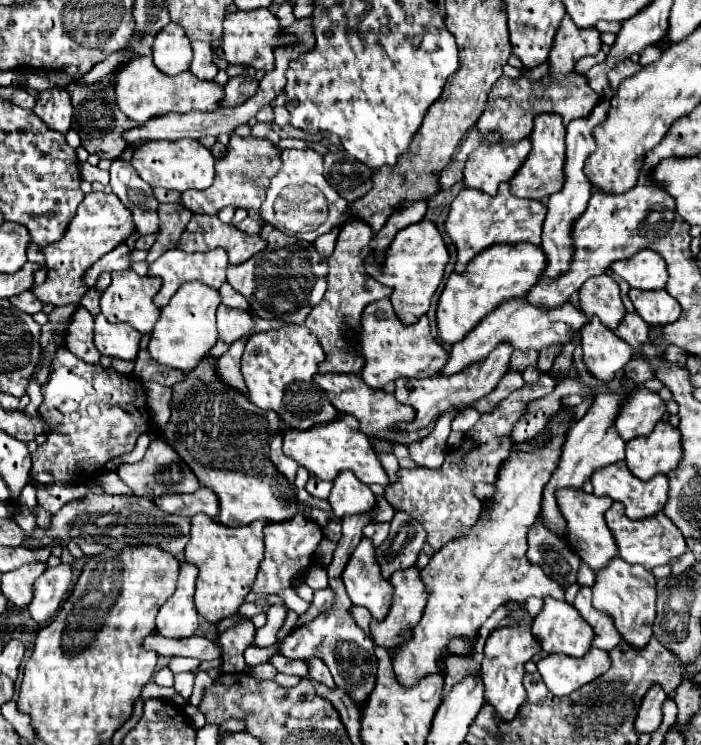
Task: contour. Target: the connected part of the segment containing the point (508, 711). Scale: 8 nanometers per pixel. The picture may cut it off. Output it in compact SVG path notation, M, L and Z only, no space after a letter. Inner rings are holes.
M511 605L513 617L521 623L515 627L505 627L505 629L495 629L491 631L487 643L485 643L485 657L481 663L483 669L483 681L485 681L485 703L495 709L495 719L499 721L511 721L519 713L521 705L525 703L525 689L523 689L523 663L535 657L541 651L539 641L531 633L531 617L521 611L517 605Z

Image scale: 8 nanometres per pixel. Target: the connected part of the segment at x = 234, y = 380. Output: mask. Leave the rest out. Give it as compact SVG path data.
M241 341L231 345L231 349L225 355L219 357L219 361L215 365L215 373L231 389L235 389L235 391L245 395L247 387L243 385L243 375L239 373L239 361L241 361L241 355L243 355L243 347L245 347L245 343L241 343Z

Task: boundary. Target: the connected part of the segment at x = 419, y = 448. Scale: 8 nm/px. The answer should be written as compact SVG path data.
M451 409L447 413L443 413L437 419L437 425L433 429L433 433L421 441L415 441L411 445L407 445L409 449L409 457L421 465L421 467L435 467L439 469L439 465L443 465L445 461L445 451L447 451L447 437L449 437L449 427L453 417L457 415L457 409Z

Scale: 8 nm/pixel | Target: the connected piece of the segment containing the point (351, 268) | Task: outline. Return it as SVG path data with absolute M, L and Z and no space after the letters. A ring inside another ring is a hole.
M423 201L407 205L399 213L395 211L391 215L391 219L387 221L387 225L377 235L371 235L371 227L367 227L363 221L357 221L357 219L347 221L347 225L343 225L339 239L337 239L337 247L327 261L329 263L327 293L325 293L323 301L317 307L313 307L313 311L309 313L309 317L305 321L305 325L319 337L319 343L325 351L325 361L319 367L319 373L329 373L329 371L359 373L359 369L363 369L363 357L359 357L359 351L349 347L349 343L347 343L349 331L361 329L361 313L369 303L391 295L391 289L387 289L379 281L371 279L371 275L365 271L363 265L367 261L371 261L371 265L381 265L383 253L385 253L387 245L391 245L395 233L407 225L421 221L425 217L425 211L427 211L427 203L423 203Z

